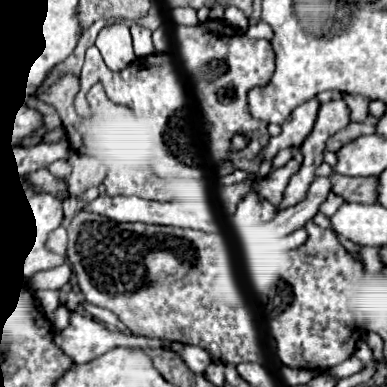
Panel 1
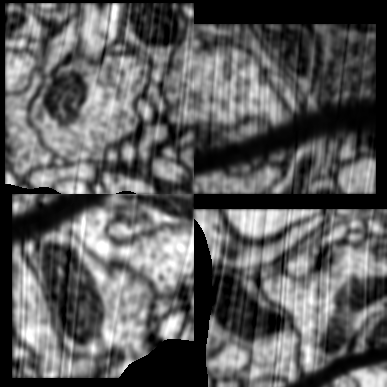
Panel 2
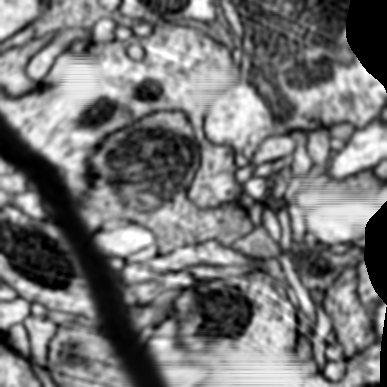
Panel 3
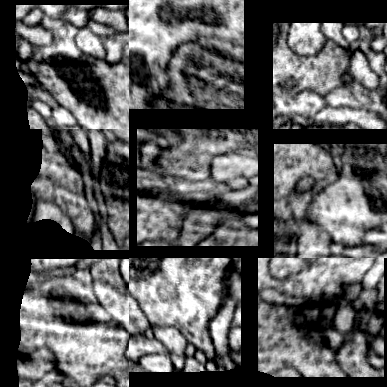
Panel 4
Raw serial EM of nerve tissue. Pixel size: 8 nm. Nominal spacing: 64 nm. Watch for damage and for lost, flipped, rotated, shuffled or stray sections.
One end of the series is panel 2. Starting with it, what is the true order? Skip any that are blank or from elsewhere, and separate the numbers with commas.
2, 4, 3, 1

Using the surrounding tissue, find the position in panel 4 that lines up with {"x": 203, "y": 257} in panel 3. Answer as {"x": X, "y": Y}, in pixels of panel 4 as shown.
{"x": 308, "y": 101}

